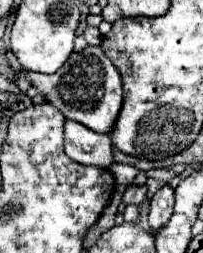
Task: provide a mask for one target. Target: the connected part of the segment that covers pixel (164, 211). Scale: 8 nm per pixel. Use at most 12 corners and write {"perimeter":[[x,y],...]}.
{"perimeter":[[164,184],[150,202],[152,234],[172,216],[174,190]]}

